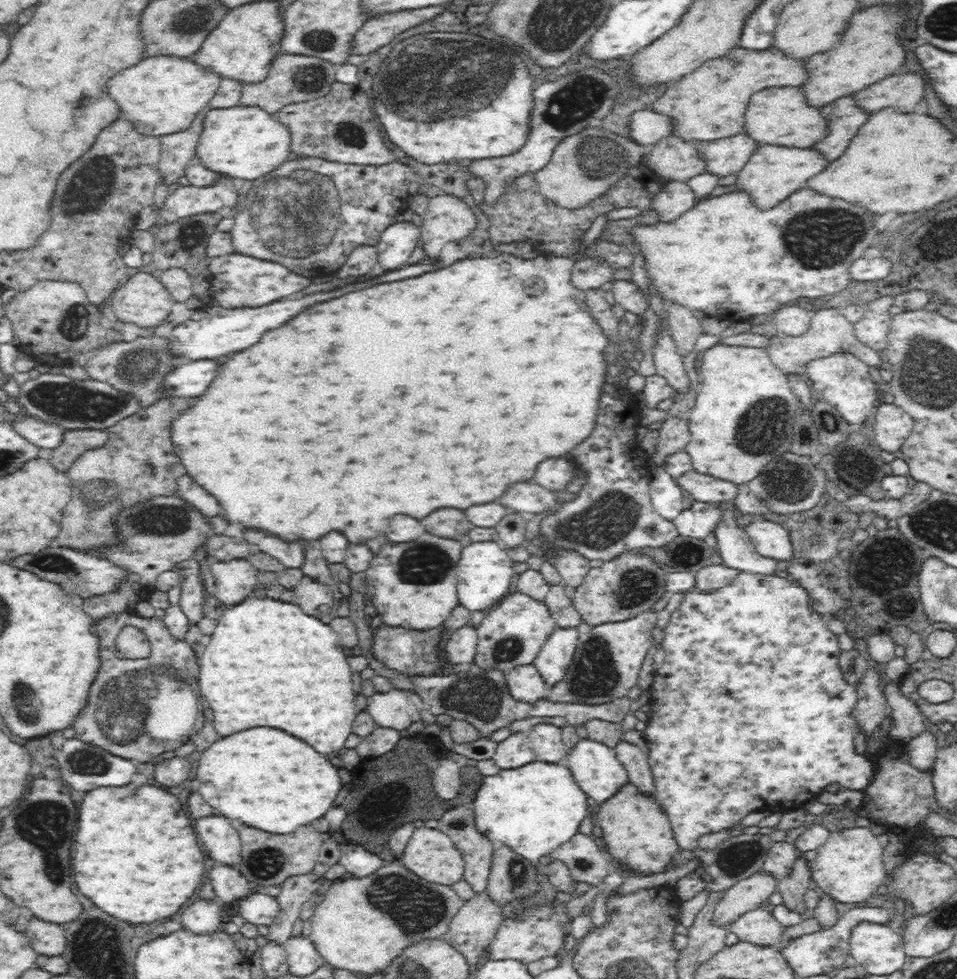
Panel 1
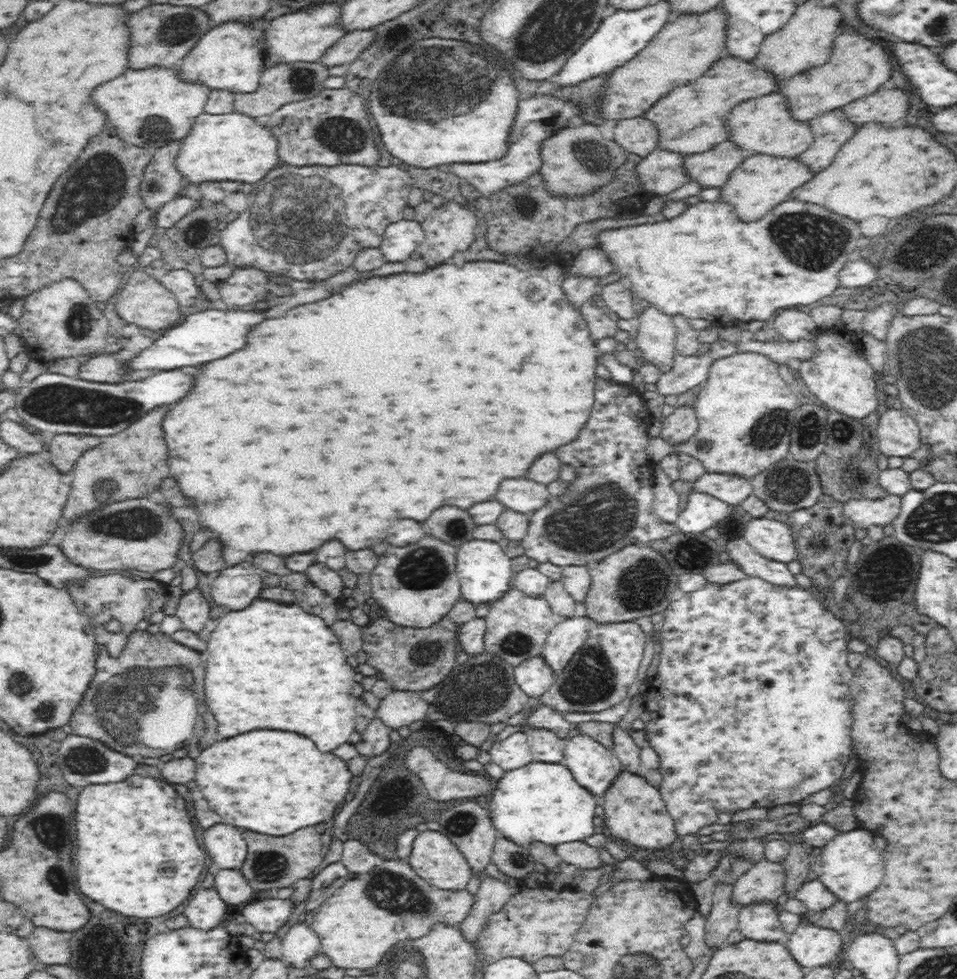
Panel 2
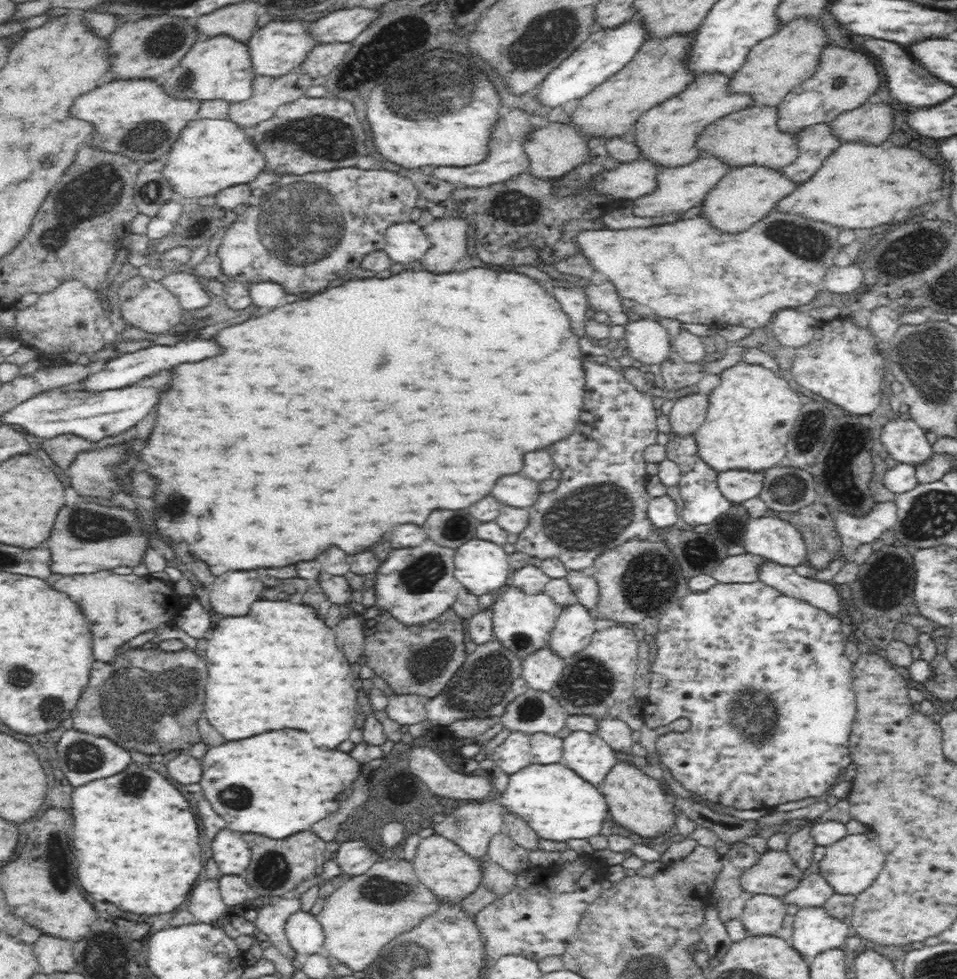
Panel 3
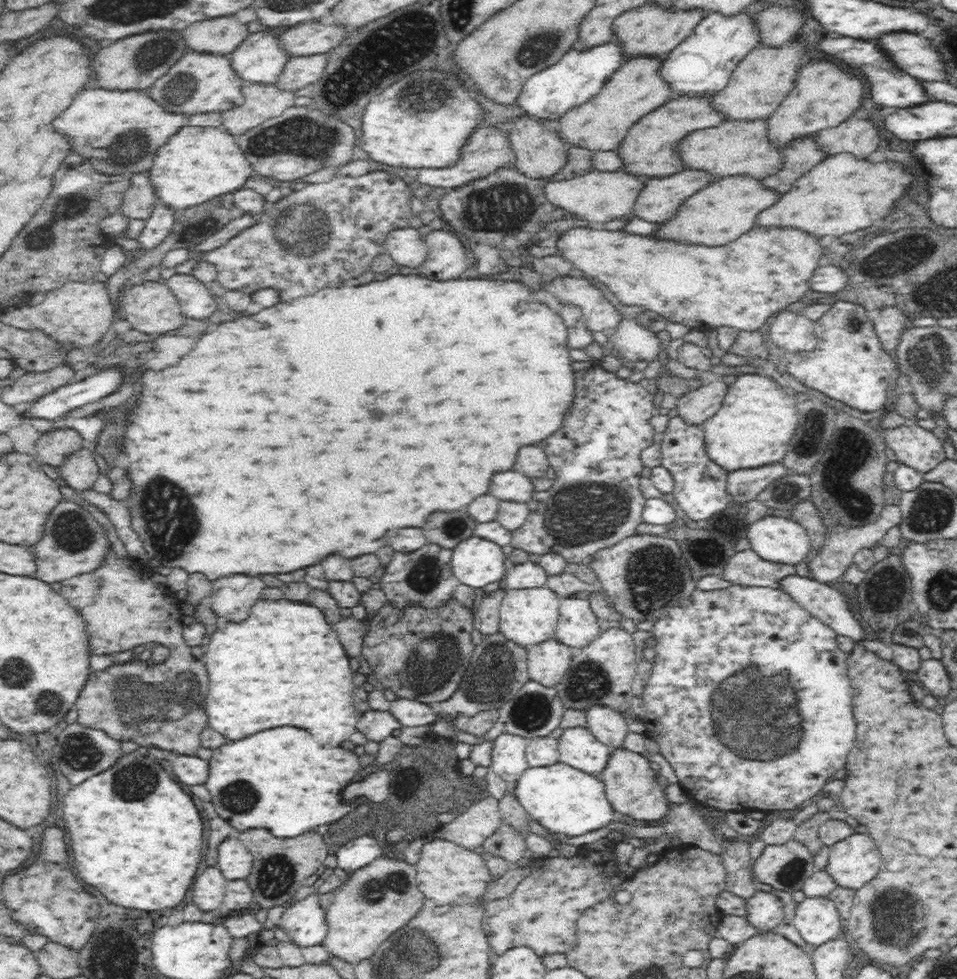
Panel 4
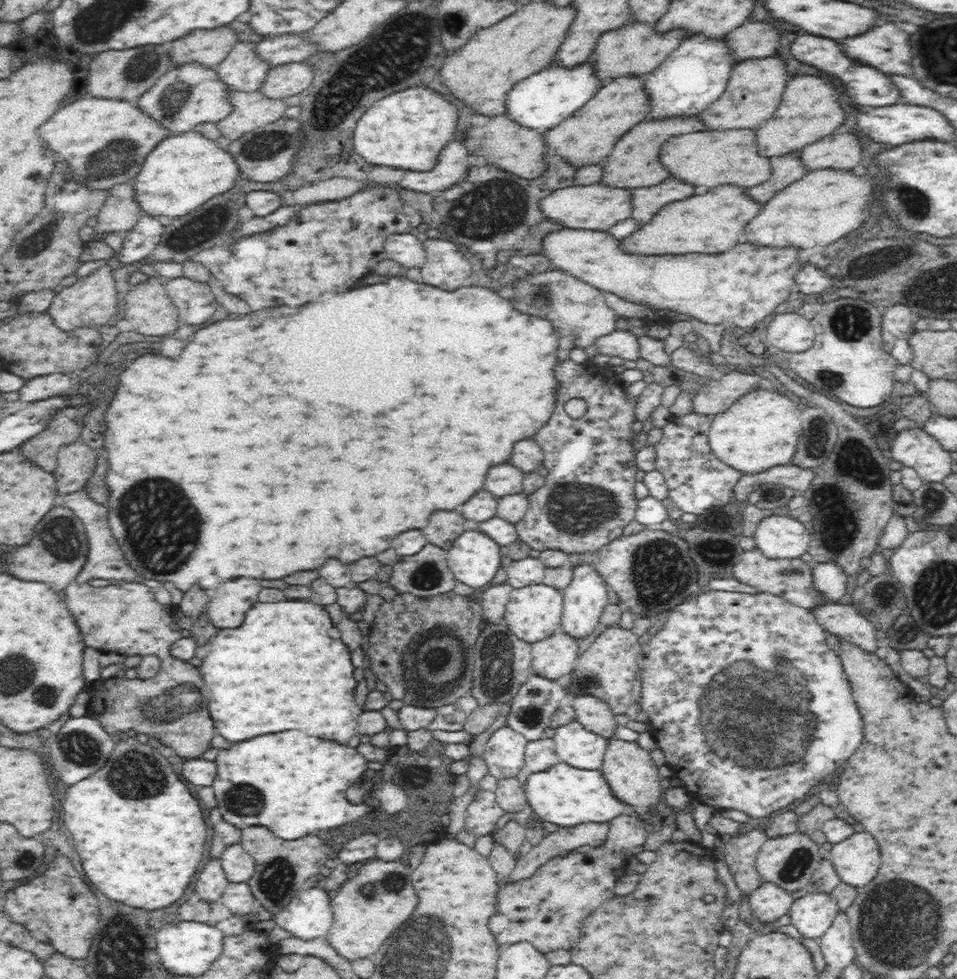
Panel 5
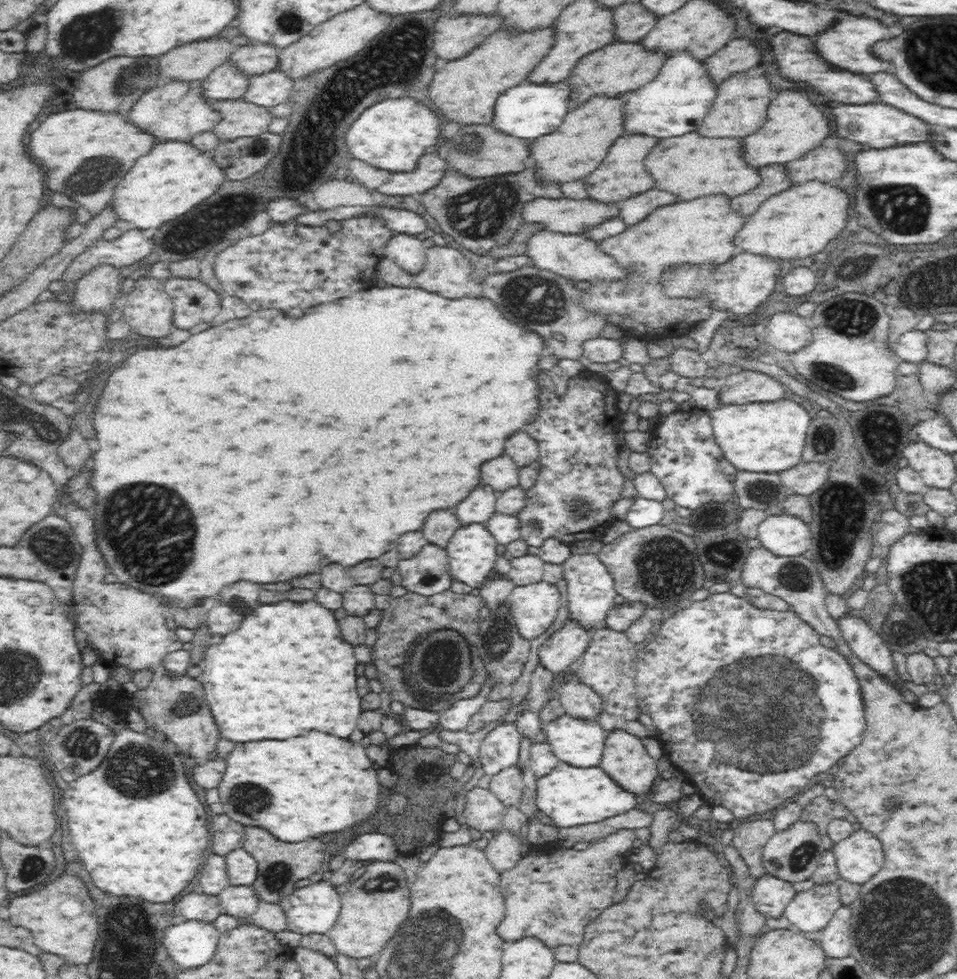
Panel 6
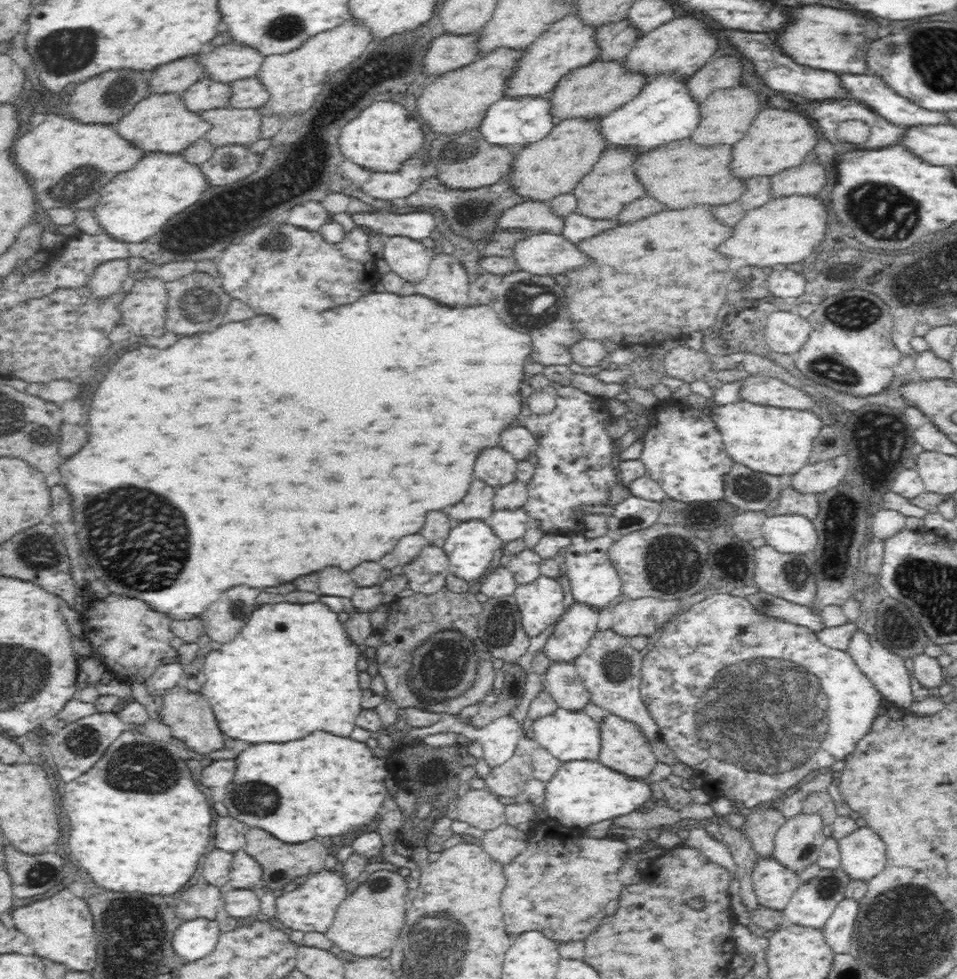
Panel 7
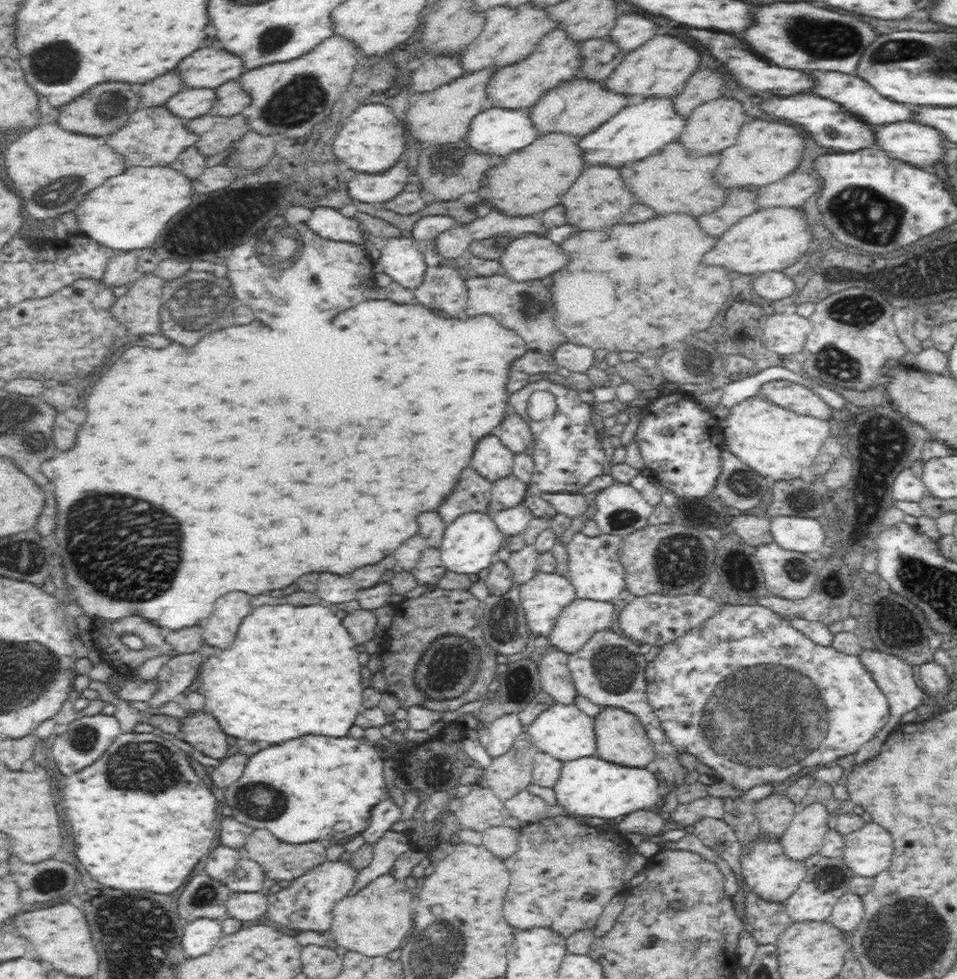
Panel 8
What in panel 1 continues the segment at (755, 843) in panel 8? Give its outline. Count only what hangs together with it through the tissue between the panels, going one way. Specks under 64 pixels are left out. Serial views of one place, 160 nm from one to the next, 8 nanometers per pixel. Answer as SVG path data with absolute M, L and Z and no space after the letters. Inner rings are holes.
M768 905L750 909L730 924L731 932L738 935L740 941L751 942L760 946L781 946L784 929L785 927L776 920L776 917L772 914L772 908Z

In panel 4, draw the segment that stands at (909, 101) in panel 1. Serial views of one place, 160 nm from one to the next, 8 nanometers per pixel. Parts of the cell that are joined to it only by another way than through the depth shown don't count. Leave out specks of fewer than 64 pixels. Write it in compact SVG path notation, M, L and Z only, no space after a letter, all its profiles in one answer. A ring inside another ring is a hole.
M851 117L834 128L814 135L814 143L826 157L852 154L854 158L866 158L878 148L878 136L875 122Z

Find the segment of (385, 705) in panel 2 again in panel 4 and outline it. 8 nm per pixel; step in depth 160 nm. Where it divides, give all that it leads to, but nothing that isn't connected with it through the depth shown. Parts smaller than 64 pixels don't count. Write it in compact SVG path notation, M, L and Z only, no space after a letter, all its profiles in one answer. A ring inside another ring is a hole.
M396 699L391 701L389 711L400 721L402 727L432 725L440 718L428 704L417 700Z

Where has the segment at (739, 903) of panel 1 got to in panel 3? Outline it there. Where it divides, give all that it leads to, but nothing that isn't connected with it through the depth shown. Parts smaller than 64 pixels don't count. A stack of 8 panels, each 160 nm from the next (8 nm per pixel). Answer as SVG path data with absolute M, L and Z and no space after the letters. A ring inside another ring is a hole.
M769 850L759 855L757 863L746 869L740 883L754 894L784 896L798 888L807 873L787 850Z

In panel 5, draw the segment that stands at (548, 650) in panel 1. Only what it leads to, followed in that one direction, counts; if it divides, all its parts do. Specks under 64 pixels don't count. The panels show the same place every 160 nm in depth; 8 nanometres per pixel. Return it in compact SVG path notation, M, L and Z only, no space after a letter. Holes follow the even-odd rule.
M592 564L569 567L572 570L572 580L562 591L563 614L560 630L583 639L601 625L601 617L604 614L604 607L609 604L608 592L611 589Z

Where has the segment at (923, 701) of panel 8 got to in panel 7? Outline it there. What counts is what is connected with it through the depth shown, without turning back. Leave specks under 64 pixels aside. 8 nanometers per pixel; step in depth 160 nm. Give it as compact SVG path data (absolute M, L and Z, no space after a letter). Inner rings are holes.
M858 630L855 636L852 637L852 640L850 640L846 651L851 654L858 668L872 681L872 684L892 706L902 708L902 710L908 712L914 703L914 696L912 696L910 672L908 672L906 662L904 662L902 657L890 652L890 650L884 648L874 637L870 637L860 630Z

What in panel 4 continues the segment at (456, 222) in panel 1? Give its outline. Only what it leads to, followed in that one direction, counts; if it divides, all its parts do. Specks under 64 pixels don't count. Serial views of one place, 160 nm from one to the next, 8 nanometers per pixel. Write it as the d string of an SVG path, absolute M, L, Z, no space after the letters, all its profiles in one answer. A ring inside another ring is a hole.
M442 228L423 236L428 256L420 266L420 274L428 280L458 280L468 268L464 245L450 230Z

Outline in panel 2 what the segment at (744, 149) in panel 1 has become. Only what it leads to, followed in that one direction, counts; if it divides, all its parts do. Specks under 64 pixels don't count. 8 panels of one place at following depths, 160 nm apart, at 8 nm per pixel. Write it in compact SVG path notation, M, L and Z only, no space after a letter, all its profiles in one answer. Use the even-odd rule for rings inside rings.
M725 141L702 154L685 155L681 167L689 182L706 190L724 186L729 174L745 158L746 155L736 145Z

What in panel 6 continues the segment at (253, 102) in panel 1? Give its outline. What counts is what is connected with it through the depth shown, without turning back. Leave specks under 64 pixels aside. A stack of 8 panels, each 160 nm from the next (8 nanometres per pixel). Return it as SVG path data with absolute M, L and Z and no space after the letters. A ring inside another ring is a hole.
M241 99L212 101L210 108L221 116L211 130L220 143L264 135L269 132L268 126L273 119L265 107Z

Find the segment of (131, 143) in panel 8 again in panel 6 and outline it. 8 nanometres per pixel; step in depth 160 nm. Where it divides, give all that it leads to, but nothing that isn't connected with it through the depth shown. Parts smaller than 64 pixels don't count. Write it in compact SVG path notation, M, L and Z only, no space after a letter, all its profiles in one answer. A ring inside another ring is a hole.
M161 82L152 90L146 91L132 110L124 114L124 119L130 126L150 135L157 143L190 143L196 134L211 132L221 117L210 108L206 99L202 99L201 90L199 83Z

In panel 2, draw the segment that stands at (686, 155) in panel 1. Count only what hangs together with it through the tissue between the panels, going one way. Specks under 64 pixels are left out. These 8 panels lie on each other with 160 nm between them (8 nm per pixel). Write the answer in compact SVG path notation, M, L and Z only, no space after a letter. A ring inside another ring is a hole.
M656 148L634 166L638 182L650 195L662 196L689 182L681 167L684 155Z

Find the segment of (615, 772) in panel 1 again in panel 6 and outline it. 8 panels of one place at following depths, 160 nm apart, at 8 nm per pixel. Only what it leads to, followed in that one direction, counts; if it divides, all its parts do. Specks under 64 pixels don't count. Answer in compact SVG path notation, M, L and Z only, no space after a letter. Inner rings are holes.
M568 713L560 715L551 721L542 722L541 731L546 736L546 742L552 752L564 762L572 766L599 766L603 755L603 744L609 731L602 729L596 719L581 719Z

